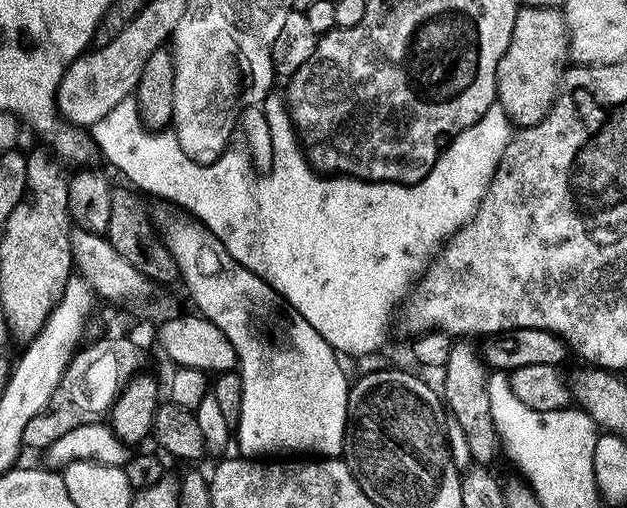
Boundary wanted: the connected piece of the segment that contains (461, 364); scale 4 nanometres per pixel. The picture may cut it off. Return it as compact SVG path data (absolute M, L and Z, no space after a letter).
M466 338L454 340L452 354L448 354L448 362L444 369L446 377L442 380L440 396L444 401L445 411L449 419L458 423L458 432L470 451L470 456L475 465L493 465L494 454L500 450L498 432L494 429L492 412L488 406L488 369L482 360L479 349L470 345L471 341Z

